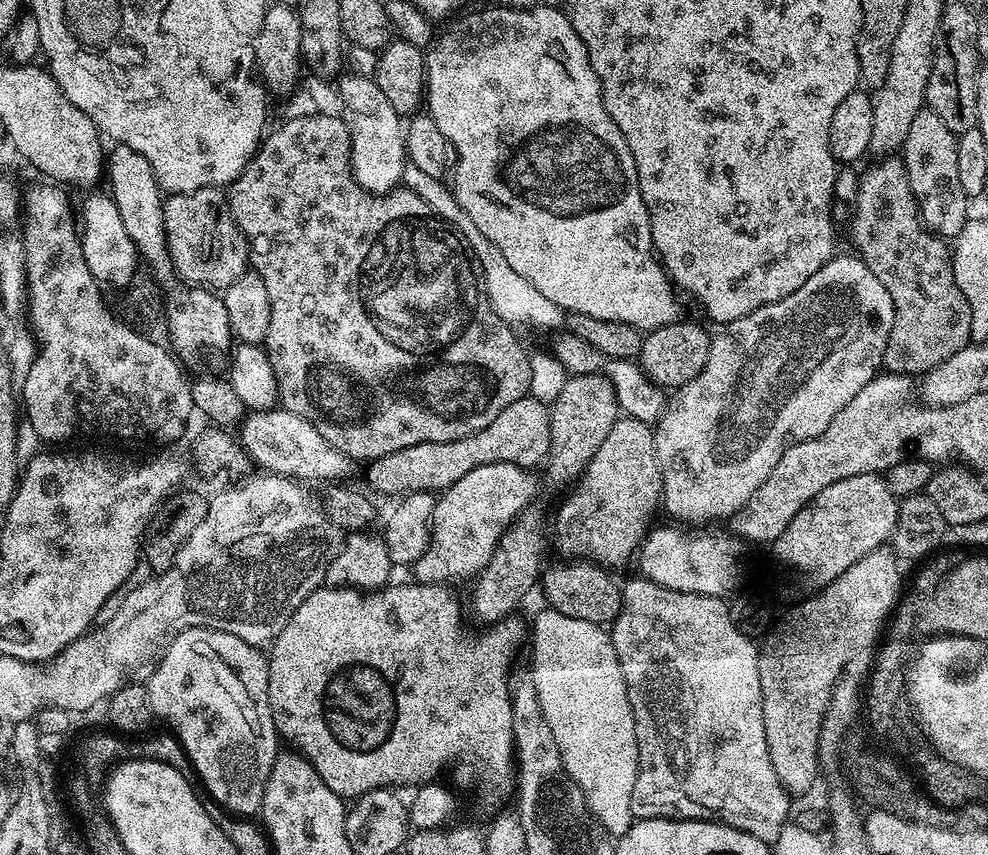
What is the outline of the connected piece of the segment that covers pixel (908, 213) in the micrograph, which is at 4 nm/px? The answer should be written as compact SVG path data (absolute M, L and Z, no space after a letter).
M880 158L876 161L873 168L863 170L859 177L854 203L856 213L852 216L852 244L856 247L853 249L860 261L872 271L874 278L886 286L894 313L888 329L883 367L898 376L920 378L934 366L946 362L950 354L958 354L958 350L970 343L970 305L954 280L949 245L936 233L929 232L920 219L920 207L916 204L914 190L910 190L903 159Z

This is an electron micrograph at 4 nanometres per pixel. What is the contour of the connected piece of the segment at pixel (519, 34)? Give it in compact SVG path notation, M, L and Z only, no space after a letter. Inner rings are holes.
M484 8L481 12L472 12L464 16L453 28L435 37L434 43L427 49L424 58L426 73L426 112L434 122L438 122L438 130L447 138L456 157L454 175L450 184L458 206L470 214L474 226L502 250L502 258L510 262L510 270L522 274L534 290L539 290L550 302L554 302L562 310L590 314L590 318L617 320L641 330L661 328L667 324L675 324L681 319L680 300L677 289L669 275L664 271L663 263L658 259L652 246L652 227L646 210L646 202L642 202L642 190L638 190L638 174L636 163L630 154L630 146L626 146L626 138L614 126L610 114L606 114L606 106L602 98L600 80L594 74L594 66L590 66L590 58L586 54L586 46L582 38L574 30L571 19L564 16L556 8Z

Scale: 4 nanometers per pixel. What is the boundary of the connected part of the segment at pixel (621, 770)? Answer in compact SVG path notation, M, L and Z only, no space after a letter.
M549 607L543 611L530 624L530 671L534 678L534 690L538 690L542 714L546 714L546 722L550 722L564 769L582 790L596 821L607 830L609 836L622 837L634 823L630 794L634 794L634 778L638 770L638 742L634 734L634 714L628 701L628 687L622 678L618 654L612 645L611 635L601 625L582 622L582 618L566 618L566 614L558 614Z

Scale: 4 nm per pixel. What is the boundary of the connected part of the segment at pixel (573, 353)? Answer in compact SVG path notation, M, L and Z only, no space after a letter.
M561 330L552 336L550 355L566 369L568 376L585 376L588 373L599 372L614 386L616 400L620 404L620 411L630 418L638 418L638 422L655 425L660 419L660 413L666 407L665 389L659 388L646 375L635 359L619 360L610 358L606 354L598 354L594 346L589 346L583 338L578 338L572 332Z

